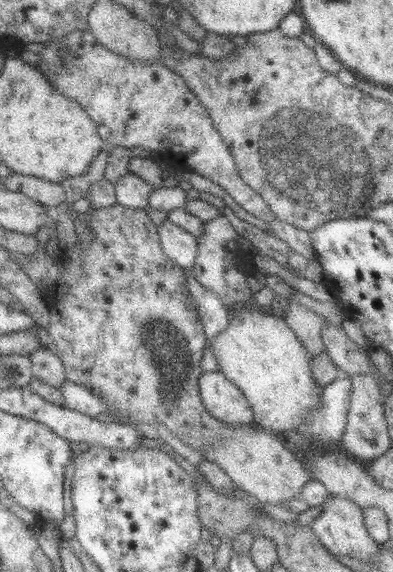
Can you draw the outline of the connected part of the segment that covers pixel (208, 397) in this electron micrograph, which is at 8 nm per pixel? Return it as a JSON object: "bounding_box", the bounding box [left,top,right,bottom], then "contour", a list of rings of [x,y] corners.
{"bounding_box":[201,370,256,425],"contour":[[[220,370],[205,374],[201,379],[201,392],[206,407],[214,417],[233,425],[256,421],[256,412],[245,391]]]}

